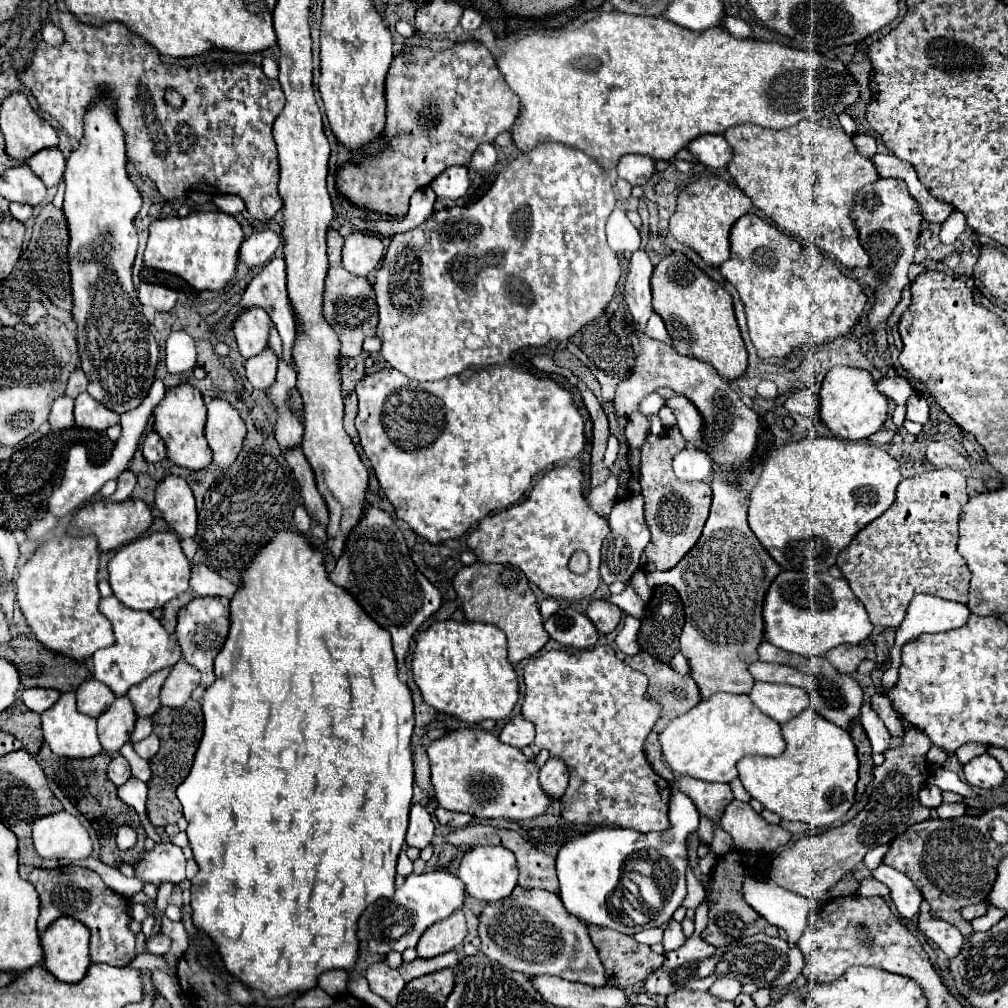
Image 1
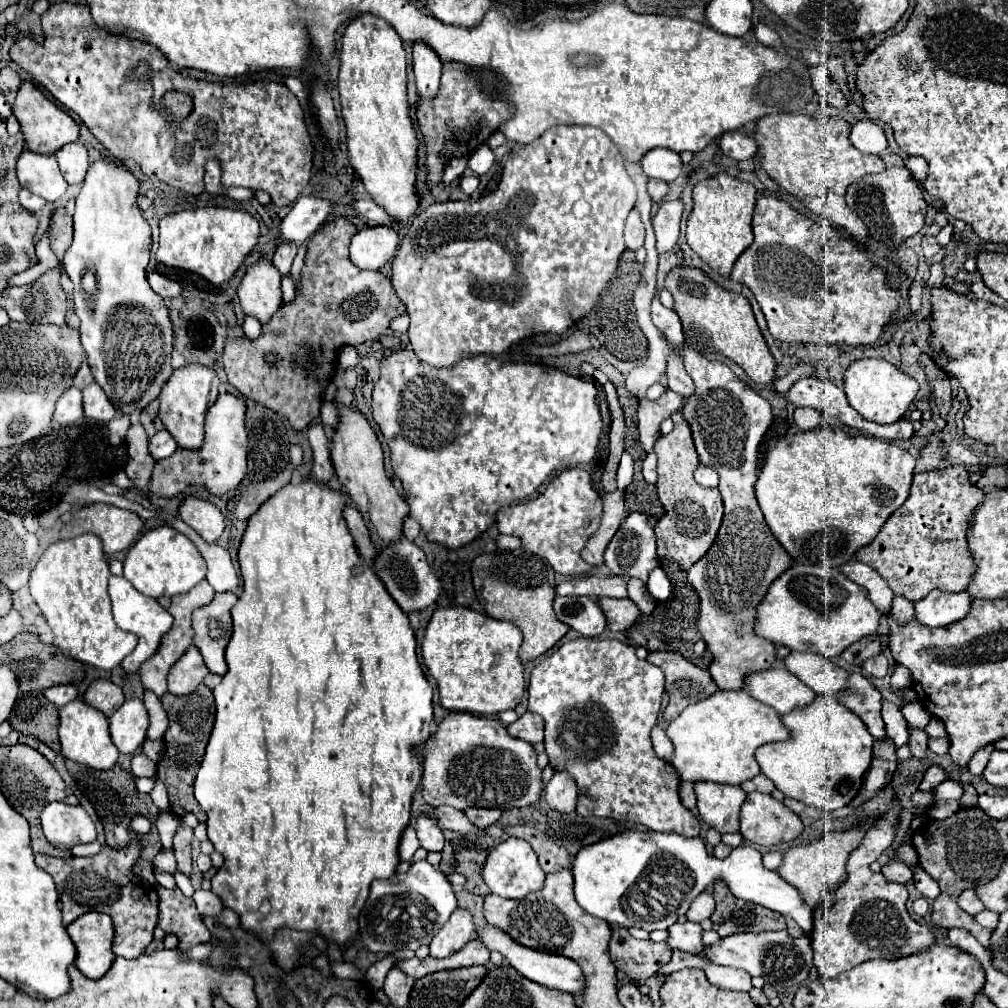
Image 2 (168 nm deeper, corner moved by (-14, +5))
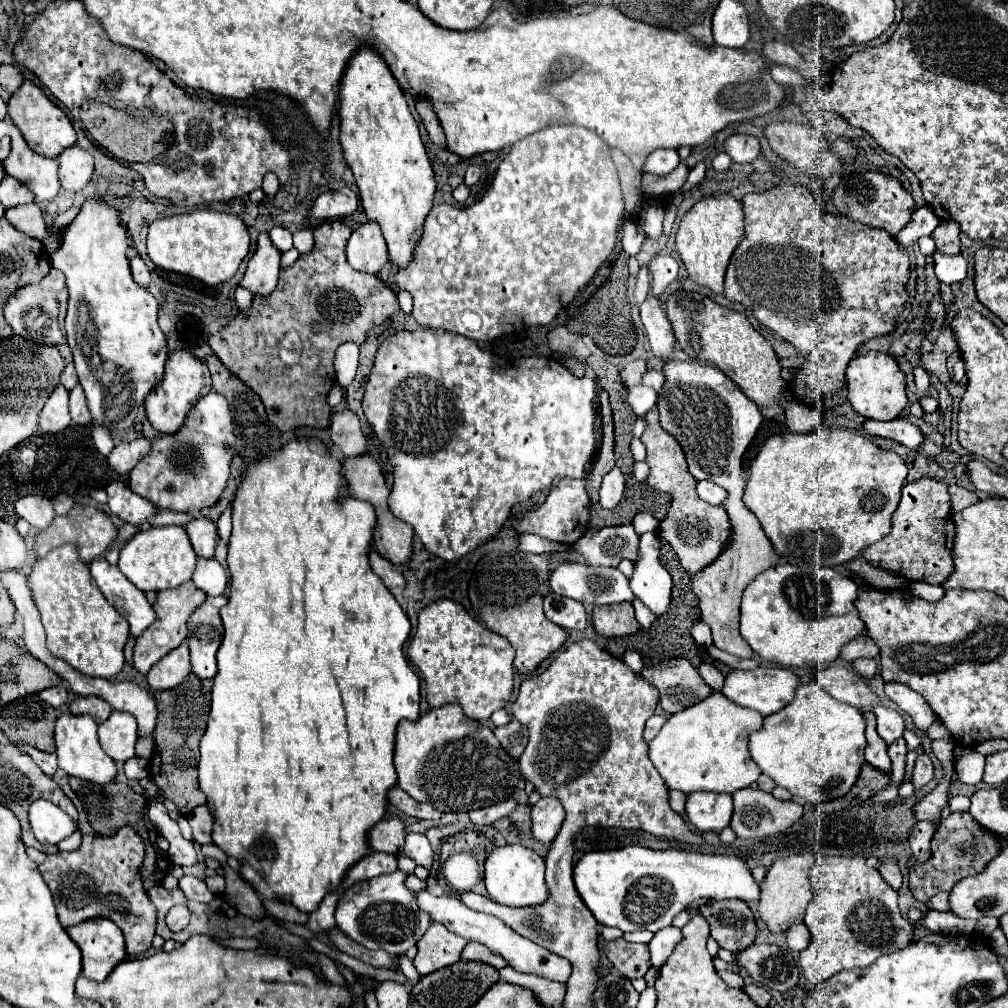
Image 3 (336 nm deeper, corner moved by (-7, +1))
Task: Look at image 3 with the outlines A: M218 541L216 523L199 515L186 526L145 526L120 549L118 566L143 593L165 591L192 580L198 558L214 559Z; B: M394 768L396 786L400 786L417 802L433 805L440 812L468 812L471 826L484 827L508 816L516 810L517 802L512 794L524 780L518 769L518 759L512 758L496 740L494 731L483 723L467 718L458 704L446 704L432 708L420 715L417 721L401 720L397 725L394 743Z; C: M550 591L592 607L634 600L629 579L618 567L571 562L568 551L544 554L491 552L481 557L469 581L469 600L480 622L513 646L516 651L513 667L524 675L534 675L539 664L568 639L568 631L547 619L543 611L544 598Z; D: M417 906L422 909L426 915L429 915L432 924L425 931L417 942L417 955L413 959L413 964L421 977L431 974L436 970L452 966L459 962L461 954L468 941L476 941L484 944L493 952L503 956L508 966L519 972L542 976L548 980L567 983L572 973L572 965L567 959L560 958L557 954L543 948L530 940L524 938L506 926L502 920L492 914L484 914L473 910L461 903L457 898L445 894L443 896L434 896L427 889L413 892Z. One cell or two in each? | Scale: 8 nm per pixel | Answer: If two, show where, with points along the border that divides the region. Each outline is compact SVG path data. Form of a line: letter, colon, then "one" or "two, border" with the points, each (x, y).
A: two, border (184, 526), (192, 548), (198, 557)
B: two, border (511, 797), (509, 796), (468, 812)
C: two, border (568, 559), (558, 561), (549, 572), (548, 583), (551, 590)
D: two, border (432, 922), (442, 923), (450, 931), (461, 935), (467, 941)

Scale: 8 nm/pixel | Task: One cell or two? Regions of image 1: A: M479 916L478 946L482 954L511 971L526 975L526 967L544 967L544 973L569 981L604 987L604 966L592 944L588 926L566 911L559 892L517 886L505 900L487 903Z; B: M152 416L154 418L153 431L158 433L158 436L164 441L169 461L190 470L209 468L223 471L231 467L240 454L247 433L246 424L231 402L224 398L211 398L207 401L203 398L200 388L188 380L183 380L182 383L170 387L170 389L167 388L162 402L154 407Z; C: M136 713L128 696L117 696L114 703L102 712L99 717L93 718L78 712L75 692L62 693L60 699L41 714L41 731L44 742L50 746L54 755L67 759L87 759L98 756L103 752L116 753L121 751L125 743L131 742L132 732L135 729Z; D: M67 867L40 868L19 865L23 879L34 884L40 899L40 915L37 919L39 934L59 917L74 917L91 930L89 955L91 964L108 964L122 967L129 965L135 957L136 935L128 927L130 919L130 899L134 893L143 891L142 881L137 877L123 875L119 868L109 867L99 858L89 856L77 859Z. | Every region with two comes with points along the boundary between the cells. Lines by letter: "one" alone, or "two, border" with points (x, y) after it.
A: one
B: two, border (206, 400), (203, 436), (211, 452), (212, 468)
C: two, border (97, 718), (96, 734), (103, 751)
D: two, border (73, 864), (90, 868), (105, 884), (124, 894), (129, 899)

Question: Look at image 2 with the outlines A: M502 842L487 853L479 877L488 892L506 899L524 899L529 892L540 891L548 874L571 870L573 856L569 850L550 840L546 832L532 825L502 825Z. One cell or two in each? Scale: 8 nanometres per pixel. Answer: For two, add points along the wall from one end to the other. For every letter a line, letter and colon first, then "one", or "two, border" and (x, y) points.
A: two, border (504, 837), (513, 836), (523, 839), (535, 852), (540, 869), (546, 875)

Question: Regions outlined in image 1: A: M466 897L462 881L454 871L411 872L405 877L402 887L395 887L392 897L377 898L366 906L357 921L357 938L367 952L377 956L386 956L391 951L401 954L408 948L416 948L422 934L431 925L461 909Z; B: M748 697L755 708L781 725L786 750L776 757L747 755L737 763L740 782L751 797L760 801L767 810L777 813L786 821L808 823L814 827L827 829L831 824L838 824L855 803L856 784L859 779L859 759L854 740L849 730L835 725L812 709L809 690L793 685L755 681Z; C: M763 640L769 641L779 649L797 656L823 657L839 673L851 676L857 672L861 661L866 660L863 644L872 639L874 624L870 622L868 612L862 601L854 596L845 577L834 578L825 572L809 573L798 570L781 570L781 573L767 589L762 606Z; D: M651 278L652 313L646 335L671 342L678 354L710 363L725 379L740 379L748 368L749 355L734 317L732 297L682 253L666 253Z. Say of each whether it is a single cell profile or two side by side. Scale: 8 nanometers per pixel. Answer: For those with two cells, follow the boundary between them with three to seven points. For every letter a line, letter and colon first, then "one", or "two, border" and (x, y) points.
A: one
B: two, border (809, 706), (795, 716), (781, 725)
C: two, border (862, 645), (860, 643), (839, 644), (832, 648), (825, 656)
D: two, border (655, 313), (657, 312), (660, 315), (668, 338), (671, 341)

